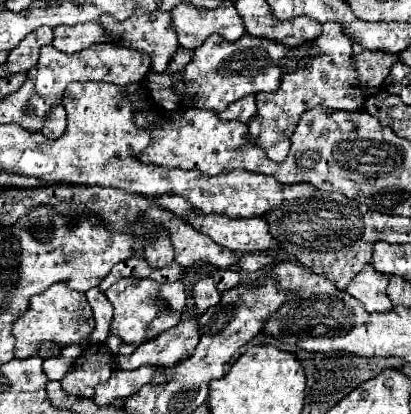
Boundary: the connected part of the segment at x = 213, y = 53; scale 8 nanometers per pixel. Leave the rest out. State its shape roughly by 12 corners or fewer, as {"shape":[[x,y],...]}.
{"shape":[[211,34],[175,86],[183,106],[223,112],[277,92],[295,48]]}

